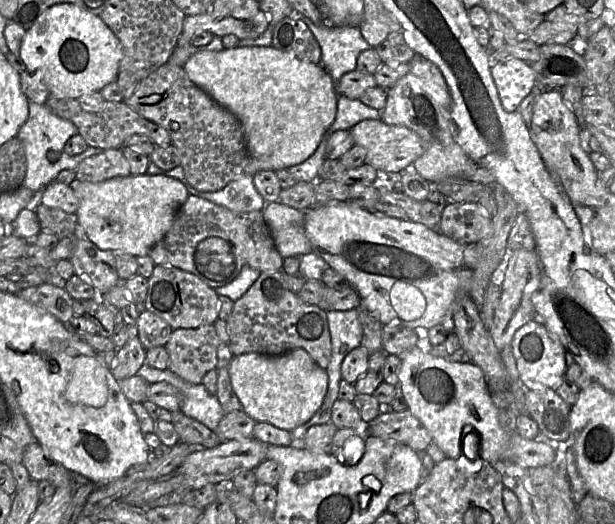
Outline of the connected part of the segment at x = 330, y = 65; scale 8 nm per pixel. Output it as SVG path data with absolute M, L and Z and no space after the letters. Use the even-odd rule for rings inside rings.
M305 16L300 19L316 38L321 48L321 66L331 76L334 83L346 73L356 70L357 58L359 54L371 48L362 37L358 27L334 27L329 26L322 20L321 24L315 24Z

